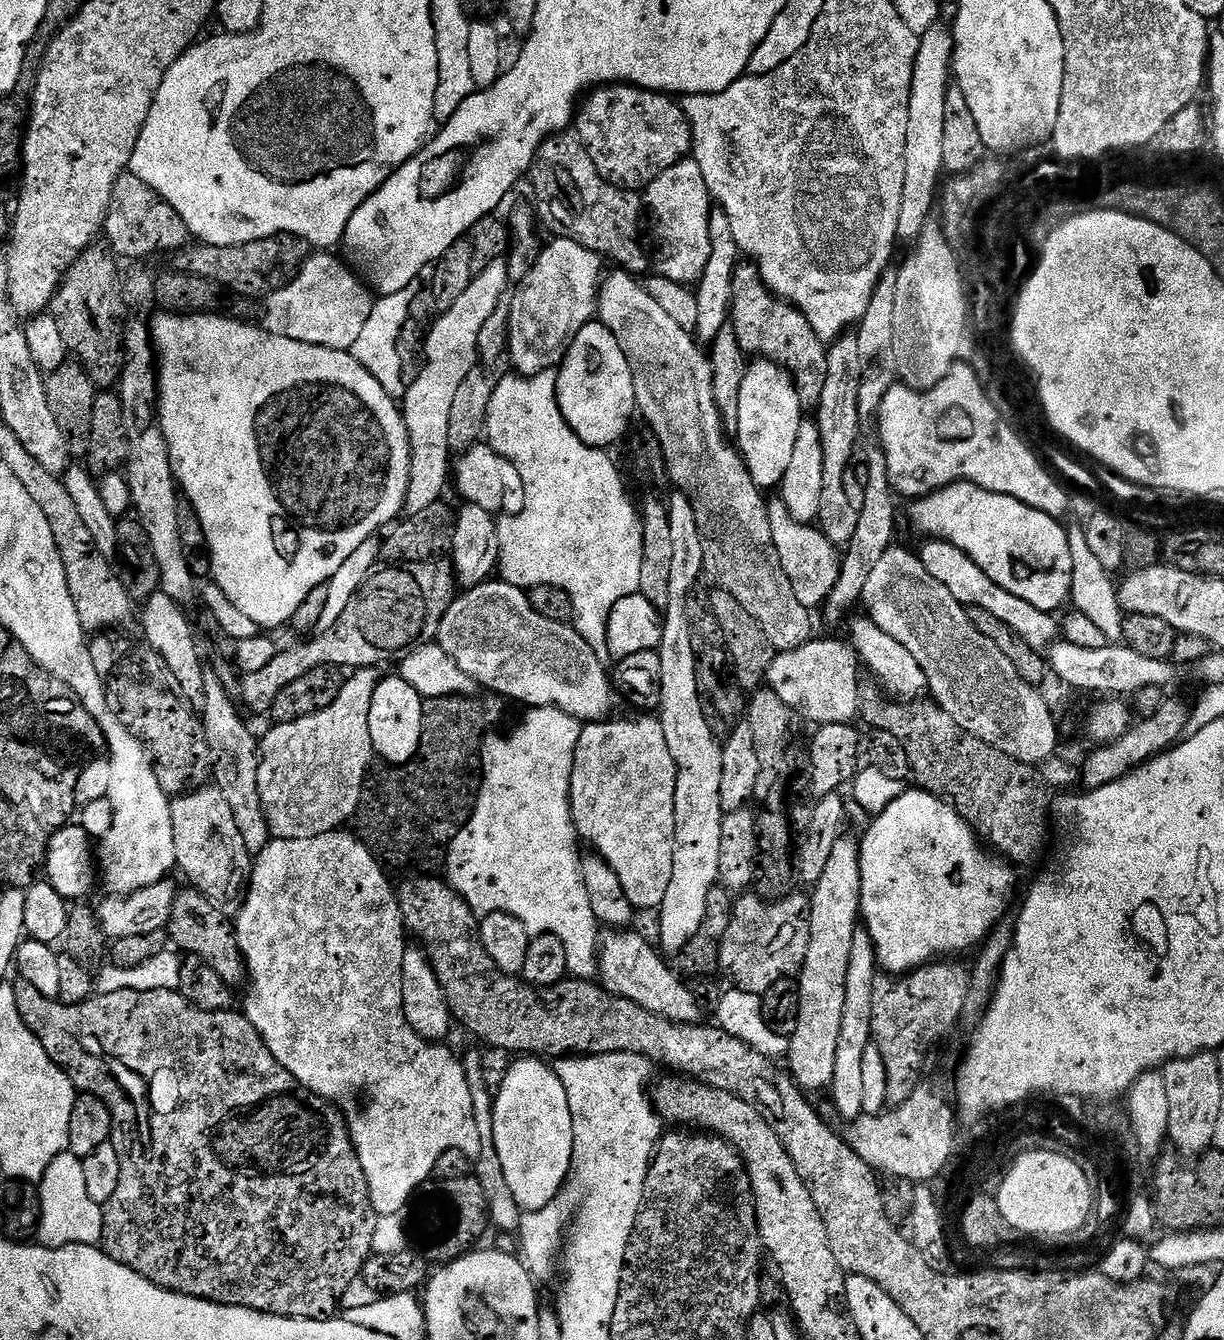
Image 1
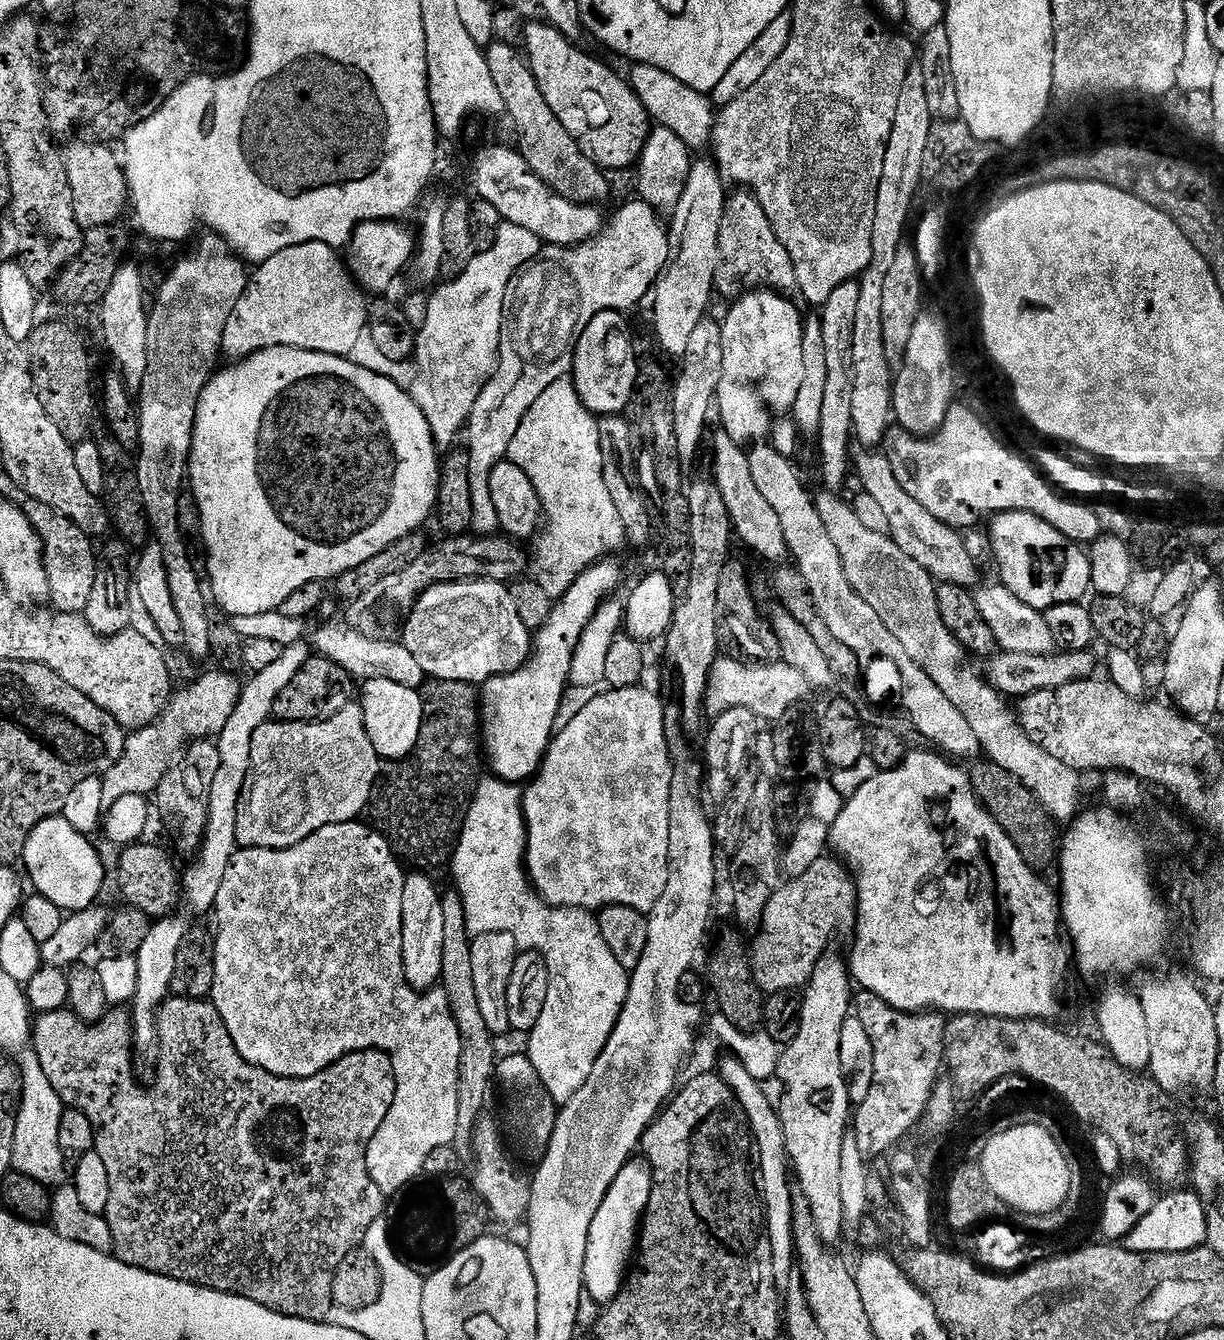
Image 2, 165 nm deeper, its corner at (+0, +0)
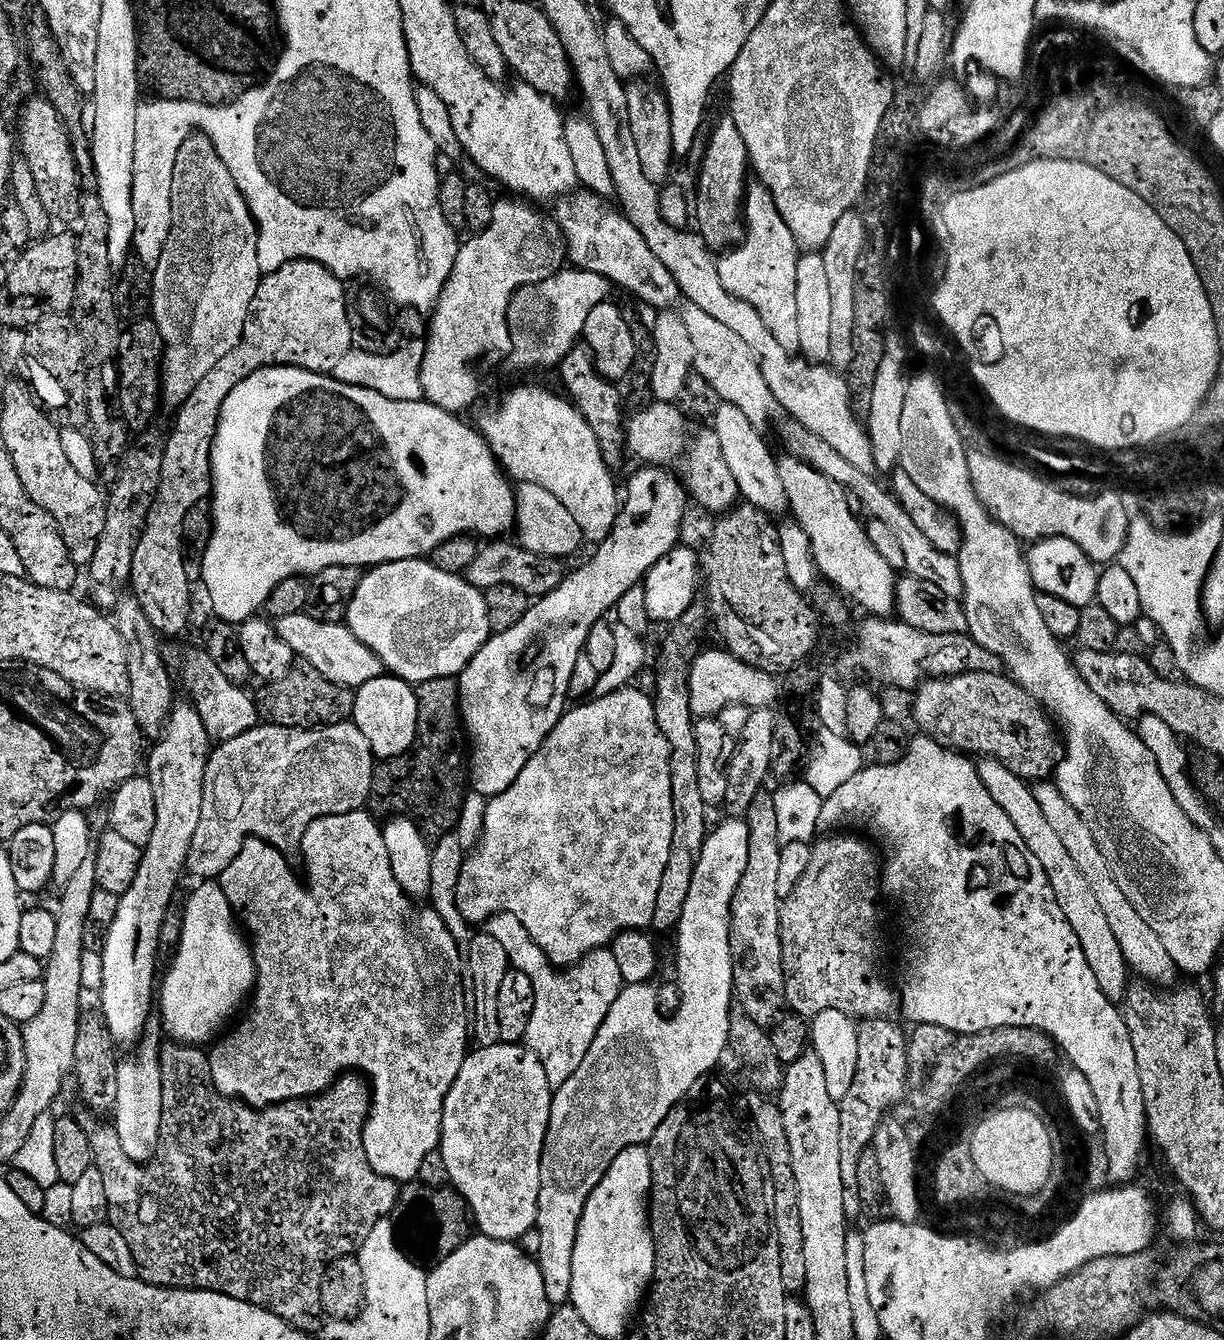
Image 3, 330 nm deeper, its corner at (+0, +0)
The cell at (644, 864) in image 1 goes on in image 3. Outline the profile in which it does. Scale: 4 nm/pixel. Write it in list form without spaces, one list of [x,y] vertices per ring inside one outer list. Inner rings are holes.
[[[636,686],[621,688],[609,696],[589,699],[581,708],[565,711],[554,730],[542,742],[542,746],[526,762],[526,770],[518,774],[514,786],[502,794],[491,797],[484,809],[484,831],[478,847],[462,866],[462,878],[458,878],[458,910],[469,926],[487,925],[491,916],[499,912],[514,914],[522,926],[534,938],[534,942],[548,959],[557,966],[577,964],[584,956],[608,948],[618,933],[628,928],[648,930],[652,927],[654,906],[658,903],[658,886],[662,886],[662,874],[666,874],[666,862],[670,862],[670,842],[674,842],[674,798],[670,790],[670,746],[658,730],[656,706],[651,695],[639,692]]]

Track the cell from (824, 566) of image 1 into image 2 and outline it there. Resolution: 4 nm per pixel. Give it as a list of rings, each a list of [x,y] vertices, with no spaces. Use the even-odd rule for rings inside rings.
[[[720,430],[717,431],[716,441],[712,444],[712,456],[712,468],[716,471],[714,483],[722,502],[726,502],[735,539],[739,543],[741,540],[750,551],[757,552],[764,560],[787,561],[789,554],[786,534],[782,534],[782,524],[778,522],[778,514],[774,514],[770,502],[766,502],[766,498],[762,498],[762,494],[758,492],[758,485],[754,483],[754,478],[750,478],[748,452]]]

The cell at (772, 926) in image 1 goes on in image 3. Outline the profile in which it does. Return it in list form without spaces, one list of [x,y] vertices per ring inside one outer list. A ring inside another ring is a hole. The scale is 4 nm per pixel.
[[[832,834],[813,847],[810,866],[794,894],[783,897],[780,905],[780,933],[784,955],[786,1004],[797,1016],[811,1018],[822,1010],[838,1010],[853,1018],[874,1020],[893,1015],[898,996],[880,969],[880,900],[882,868],[878,856],[852,834]]]

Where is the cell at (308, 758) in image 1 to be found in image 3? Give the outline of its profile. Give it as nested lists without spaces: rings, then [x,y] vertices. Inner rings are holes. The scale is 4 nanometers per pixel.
[[[345,722],[343,724],[332,724],[328,728],[283,728],[273,724],[261,723],[259,726],[250,729],[246,733],[239,734],[236,738],[230,738],[224,743],[217,743],[211,749],[206,766],[206,782],[204,783],[204,793],[202,794],[202,818],[198,821],[198,830],[194,833],[194,840],[190,842],[190,852],[188,854],[187,871],[193,872],[200,882],[212,882],[219,878],[234,862],[234,858],[244,845],[245,840],[255,838],[264,840],[268,844],[273,844],[279,852],[285,854],[295,853],[300,847],[302,838],[306,830],[314,823],[315,820],[321,820],[323,816],[337,816],[347,812],[358,812],[365,807],[364,803],[369,803],[372,794],[372,779],[376,773],[378,761],[372,755],[370,742],[366,742],[366,734],[358,730],[355,723]]]

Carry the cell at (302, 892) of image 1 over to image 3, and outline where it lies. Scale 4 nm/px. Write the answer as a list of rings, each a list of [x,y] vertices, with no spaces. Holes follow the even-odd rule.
[[[368,810],[315,820],[306,830],[299,851],[304,852],[304,884],[299,874],[288,865],[289,857],[285,853],[279,852],[273,844],[255,838],[245,840],[234,862],[230,862],[218,878],[221,890],[250,937],[252,957],[256,963],[256,987],[247,1009],[248,1020],[242,1021],[216,1049],[211,1049],[208,1061],[212,1081],[224,1096],[231,1096],[251,1108],[269,1108],[271,1104],[285,1104],[288,1100],[302,1100],[324,1092],[344,1075],[347,1066],[367,1077],[372,1085],[372,1112],[364,1127],[364,1145],[370,1166],[391,1180],[415,1181],[426,1154],[439,1149],[446,1096],[450,1094],[450,1086],[454,1086],[454,1078],[458,1078],[458,1070],[462,1070],[462,1062],[470,1051],[470,996],[466,991],[466,960],[462,946],[431,906],[419,908],[416,905],[419,903],[406,895],[402,886],[398,886],[398,878],[394,878],[394,870],[390,866],[390,850],[386,850],[383,827],[379,823],[376,825]]]

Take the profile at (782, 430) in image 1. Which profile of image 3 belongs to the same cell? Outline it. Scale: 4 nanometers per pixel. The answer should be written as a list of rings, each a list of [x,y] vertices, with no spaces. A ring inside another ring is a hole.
[[[756,182],[747,189],[744,197],[743,219],[746,221],[746,235],[739,246],[725,251],[719,257],[716,269],[722,286],[730,294],[742,298],[766,322],[770,334],[778,338],[778,346],[786,351],[799,353],[798,342],[798,249],[790,226],[778,214],[778,206],[763,184]]]

